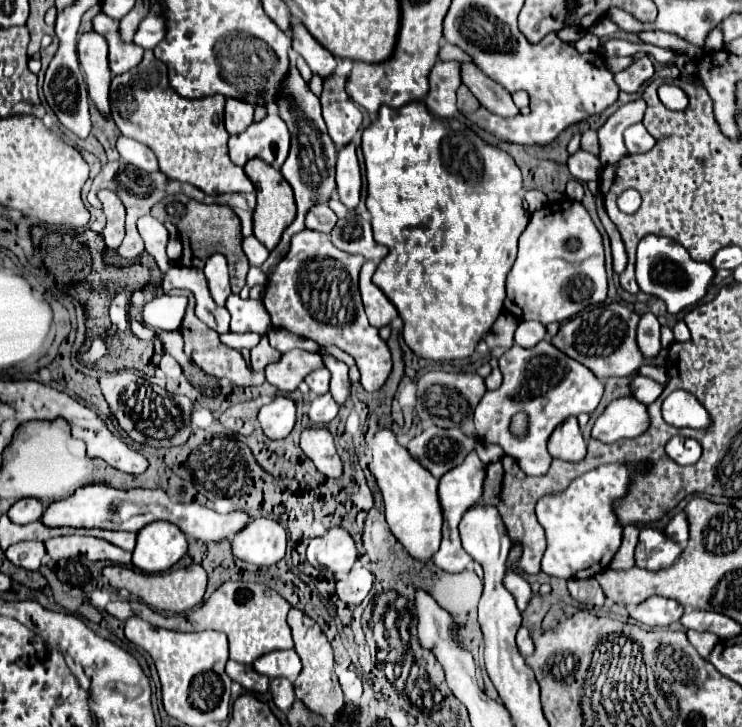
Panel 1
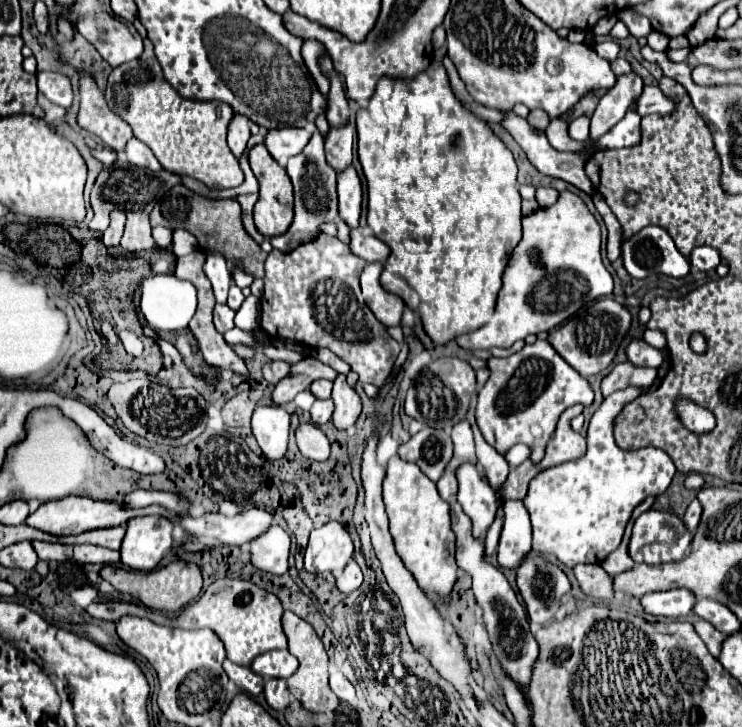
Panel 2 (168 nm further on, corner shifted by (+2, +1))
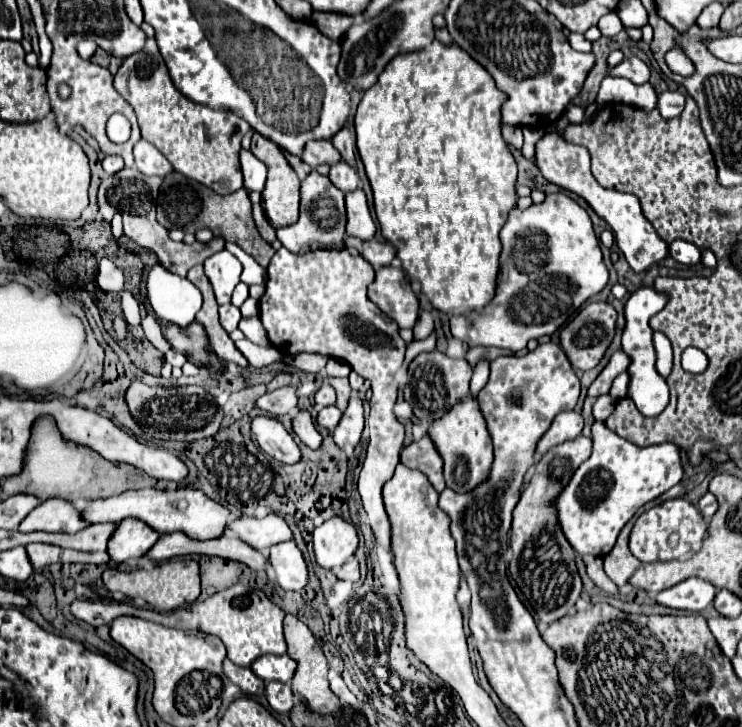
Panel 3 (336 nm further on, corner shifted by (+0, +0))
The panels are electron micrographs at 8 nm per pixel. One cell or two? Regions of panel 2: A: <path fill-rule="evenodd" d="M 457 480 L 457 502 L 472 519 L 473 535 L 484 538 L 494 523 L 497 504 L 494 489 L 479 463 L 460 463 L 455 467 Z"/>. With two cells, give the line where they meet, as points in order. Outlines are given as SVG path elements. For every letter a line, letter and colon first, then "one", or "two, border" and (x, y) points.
A: one

